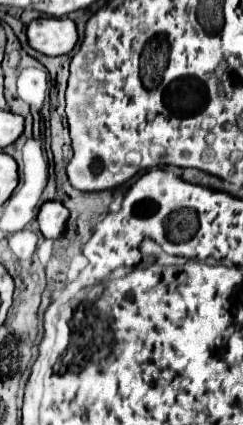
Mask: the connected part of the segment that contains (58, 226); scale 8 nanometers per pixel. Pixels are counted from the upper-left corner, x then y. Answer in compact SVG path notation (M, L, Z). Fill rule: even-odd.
M45 201L37 213L39 229L49 239L57 239L63 235L67 219L69 219L69 213L59 201Z

